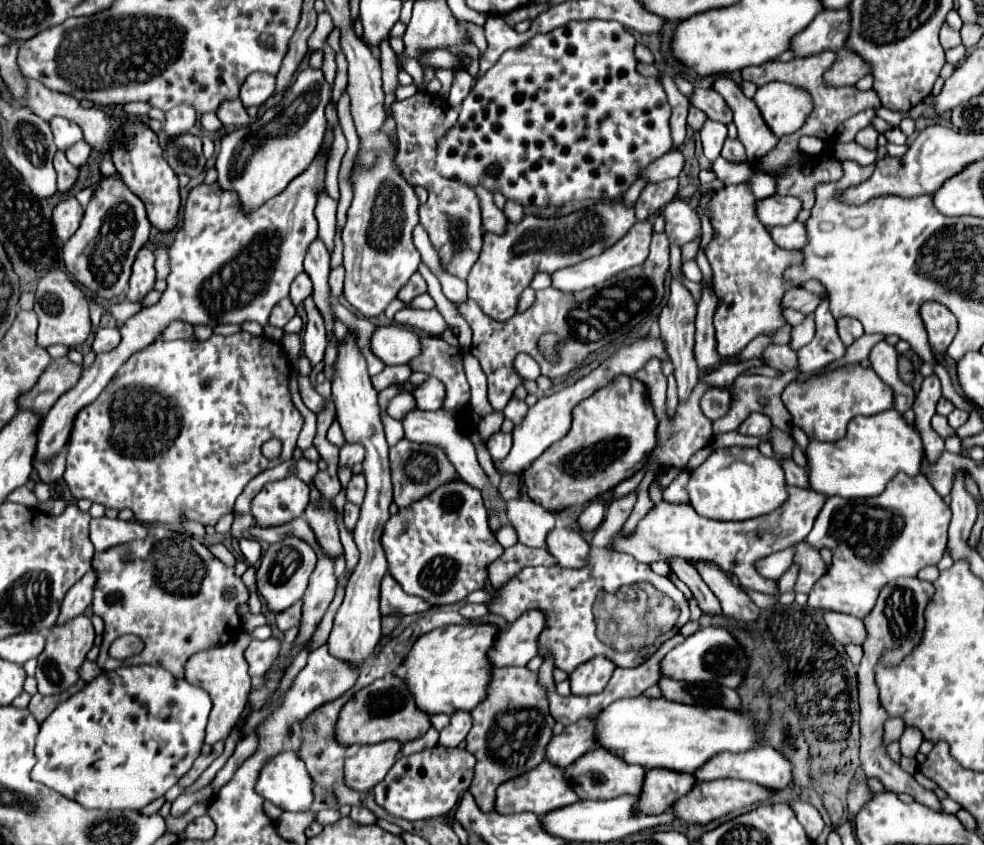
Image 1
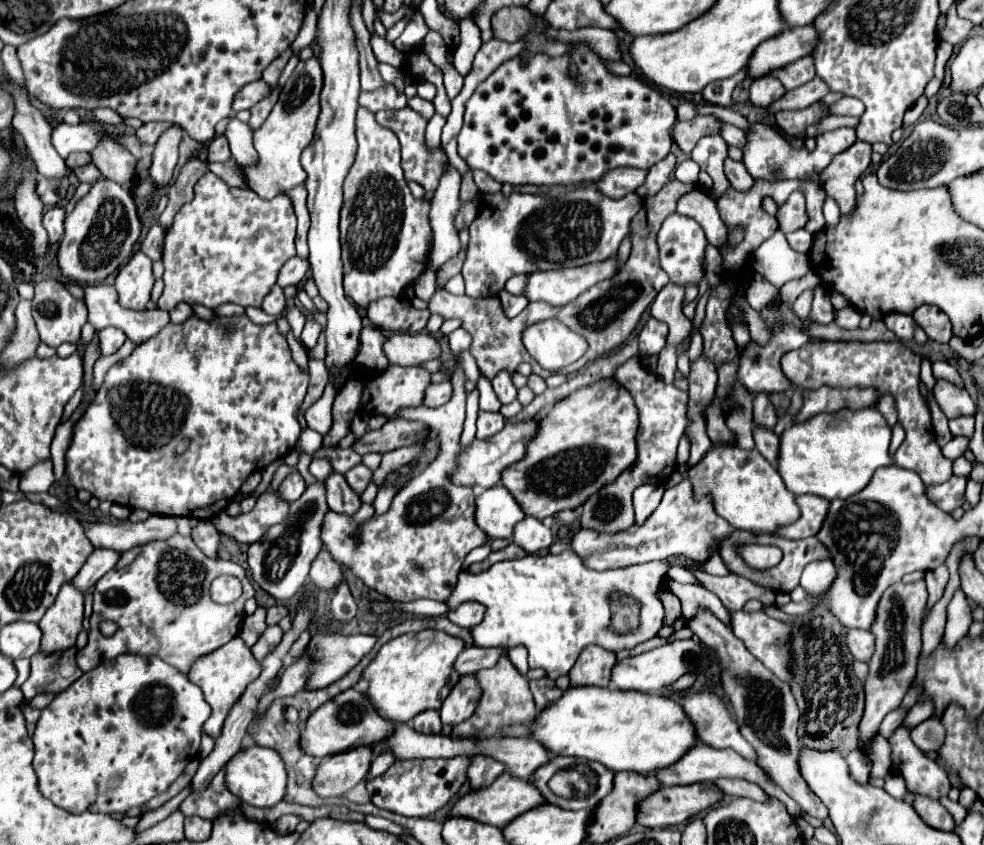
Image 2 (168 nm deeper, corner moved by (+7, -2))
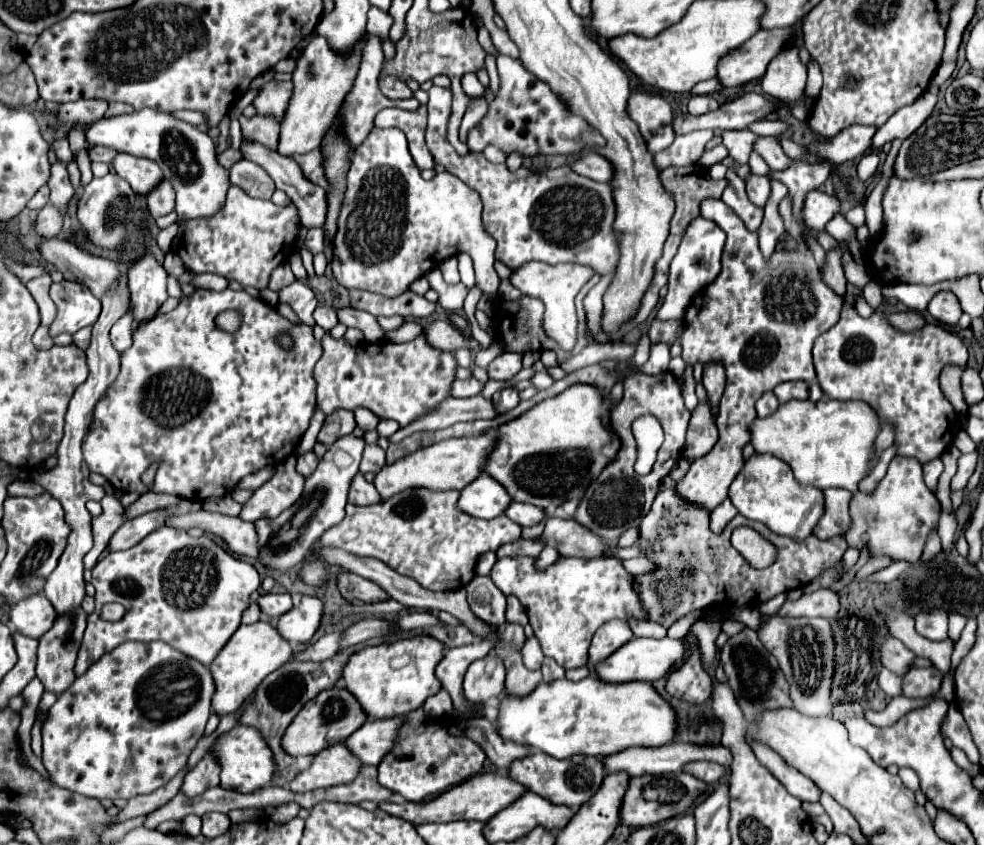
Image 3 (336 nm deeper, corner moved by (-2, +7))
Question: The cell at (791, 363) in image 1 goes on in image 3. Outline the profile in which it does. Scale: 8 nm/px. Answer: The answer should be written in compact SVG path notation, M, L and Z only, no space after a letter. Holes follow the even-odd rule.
M850 305L842 307L840 321L830 331L826 331L826 335L820 335L814 345L814 367L822 391L830 399L868 403L878 415L880 423L890 421L894 425L896 455L914 457L920 463L928 463L940 457L952 445L952 439L960 431L960 415L954 411L952 419L952 405L942 393L938 383L938 377L946 363L958 367L966 367L968 363L968 347L956 333L944 329L942 325L926 325L918 333L900 333L888 325L882 313L876 311L870 319L862 319L856 313L856 309Z

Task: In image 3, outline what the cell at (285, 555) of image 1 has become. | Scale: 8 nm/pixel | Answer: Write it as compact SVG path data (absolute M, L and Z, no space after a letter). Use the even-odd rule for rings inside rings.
M346 435L336 443L332 443L326 455L320 459L316 471L306 479L304 493L298 499L298 503L294 503L294 507L286 509L274 519L254 521L262 547L262 559L260 559L262 565L278 569L280 573L288 573L296 569L310 553L310 547L314 547L314 543L322 537L322 533L344 519L348 489L354 475L358 473L364 445L366 445L364 439L358 439L354 435Z

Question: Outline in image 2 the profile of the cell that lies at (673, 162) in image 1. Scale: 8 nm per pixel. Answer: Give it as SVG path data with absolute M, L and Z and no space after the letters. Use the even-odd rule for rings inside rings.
M615 168L597 182L597 188L609 198L621 198L629 192L635 192L645 182L645 178L647 178L647 170Z

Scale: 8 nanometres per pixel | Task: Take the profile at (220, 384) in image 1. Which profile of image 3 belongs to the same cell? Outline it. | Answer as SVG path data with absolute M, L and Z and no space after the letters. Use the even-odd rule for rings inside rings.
M196 289L190 297L184 297L176 309L172 309L170 313L162 313L156 315L152 321L148 321L146 325L138 327L134 333L134 343L132 347L122 355L122 369L118 379L112 383L110 391L106 393L106 397L100 399L96 411L94 411L94 423L90 425L90 435L86 435L84 439L84 459L90 467L92 473L100 473L104 475L116 489L120 491L136 491L136 493L146 493L146 491L154 491L154 493L170 493L170 495L178 495L178 497L186 497L186 499L206 499L210 495L226 495L232 491L232 487L250 473L256 473L258 469L266 467L266 465L278 465L282 463L286 457L290 457L294 453L294 447L298 445L298 439L304 435L304 431L310 425L310 419L316 411L314 407L314 379L310 375L310 371L314 369L314 363L320 359L322 355L322 347L320 343L314 339L312 335L312 327L300 323L294 325L288 319L284 319L272 305L268 305L262 299L254 299L250 297L246 291L232 291L232 289L224 289L224 291L210 291L210 289ZM222 311L238 311L242 315L242 323L234 333L222 331L216 325L216 317ZM286 331L290 337L294 337L294 351L282 351L276 345L276 335ZM158 463L160 467L156 471L156 479L152 483L152 487L142 483L142 473L152 465Z

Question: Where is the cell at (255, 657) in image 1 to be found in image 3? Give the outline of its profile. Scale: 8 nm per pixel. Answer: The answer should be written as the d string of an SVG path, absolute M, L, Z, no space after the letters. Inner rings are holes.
M302 597L302 603L298 607L292 607L278 619L278 631L284 639L288 639L292 645L310 643L314 633L320 627L320 619L324 613L324 603L318 597Z

